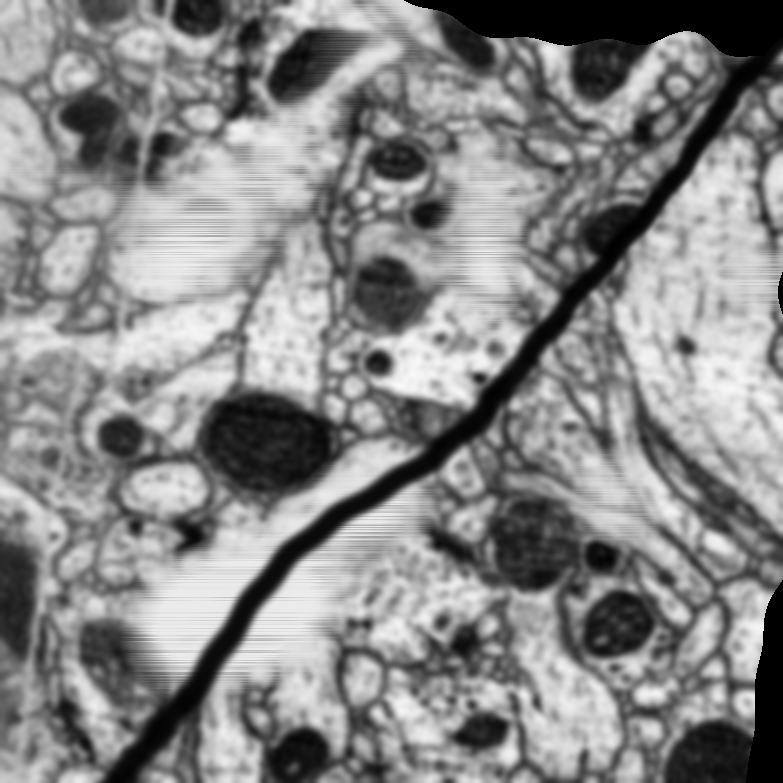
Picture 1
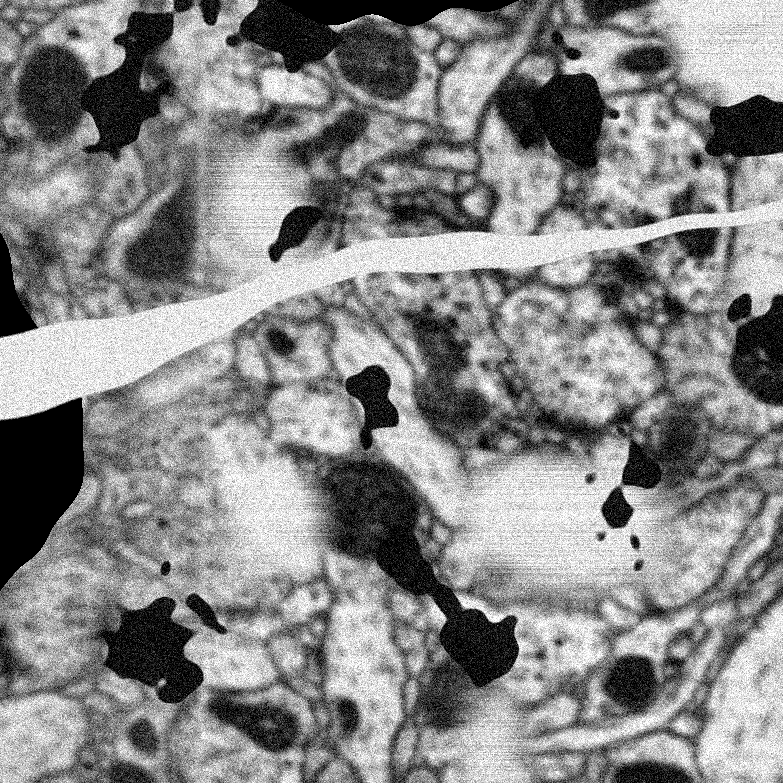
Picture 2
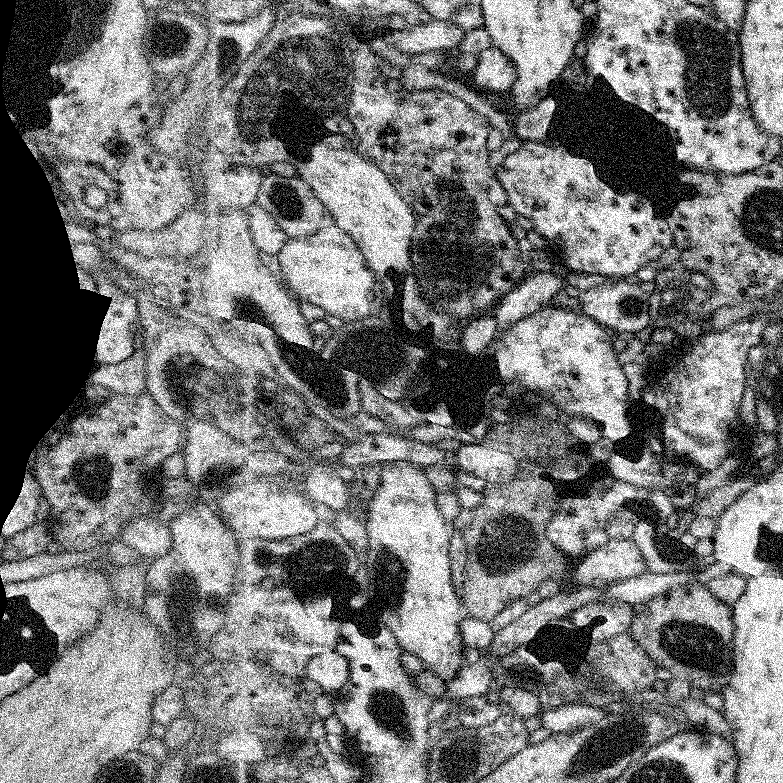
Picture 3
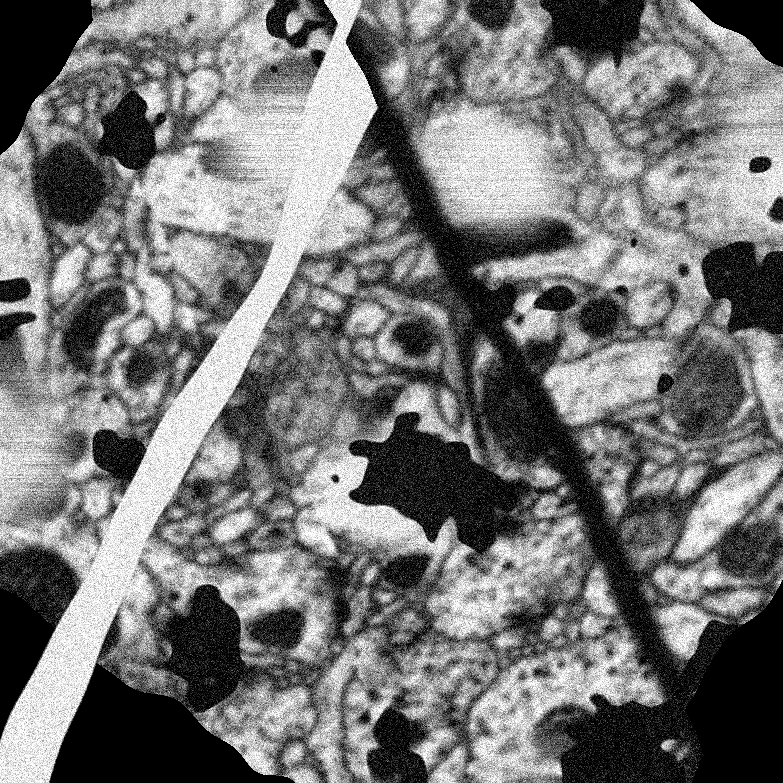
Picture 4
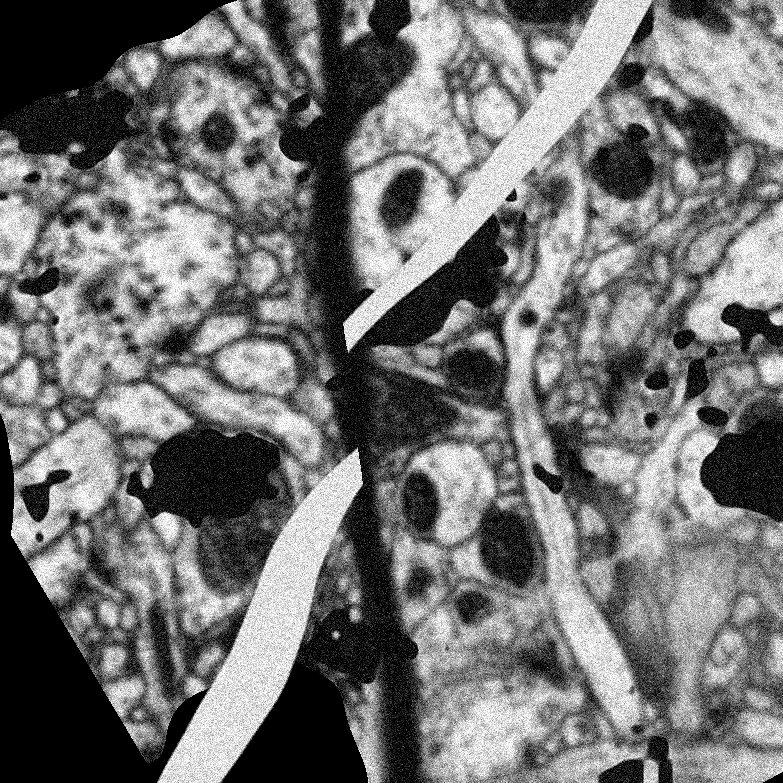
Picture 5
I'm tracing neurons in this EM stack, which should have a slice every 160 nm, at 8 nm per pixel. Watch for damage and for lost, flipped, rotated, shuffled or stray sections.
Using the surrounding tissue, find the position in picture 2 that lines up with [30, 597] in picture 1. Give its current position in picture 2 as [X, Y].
[192, 247]

